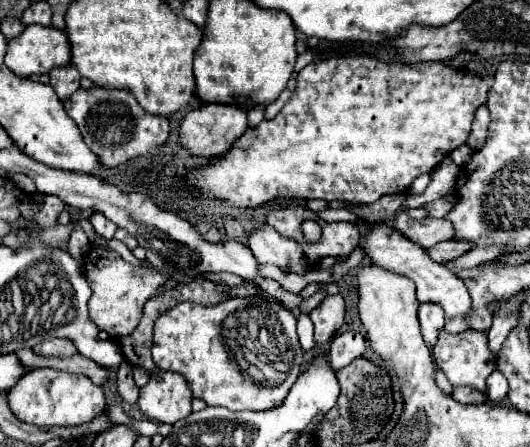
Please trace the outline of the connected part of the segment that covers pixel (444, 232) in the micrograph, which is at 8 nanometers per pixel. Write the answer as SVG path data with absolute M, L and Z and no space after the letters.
M400 212L396 216L396 224L394 228L408 238L410 242L420 244L422 248L432 248L434 244L442 242L442 240L452 240L454 238L454 230L452 224L444 218L436 220L436 218L422 218L422 220L412 220L408 218L404 212Z

